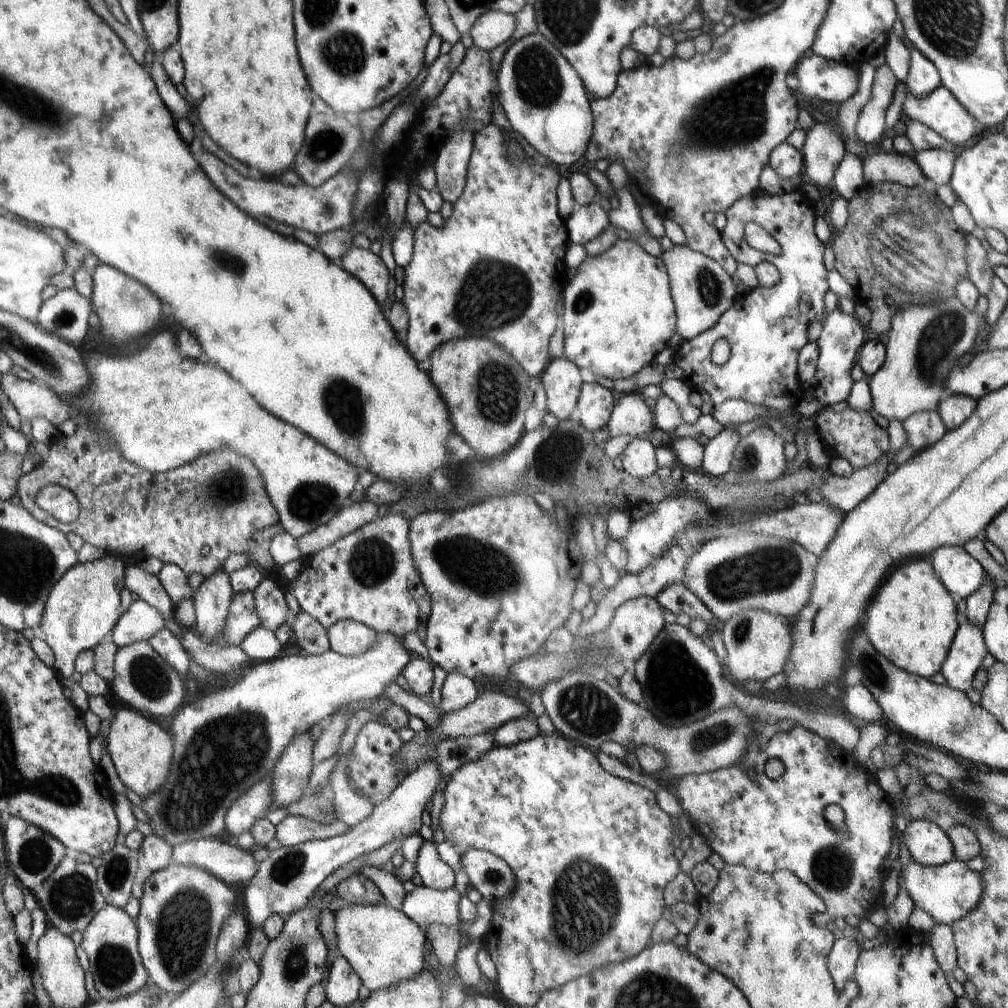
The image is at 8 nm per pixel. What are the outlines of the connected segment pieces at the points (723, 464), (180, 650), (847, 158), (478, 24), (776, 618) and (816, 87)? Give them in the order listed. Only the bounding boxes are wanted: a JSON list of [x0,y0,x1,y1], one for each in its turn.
[[700,427,740,478],[147,628,190,676],[833,152,866,201],[469,10,516,52],[719,608,794,685],[793,55,859,103]]

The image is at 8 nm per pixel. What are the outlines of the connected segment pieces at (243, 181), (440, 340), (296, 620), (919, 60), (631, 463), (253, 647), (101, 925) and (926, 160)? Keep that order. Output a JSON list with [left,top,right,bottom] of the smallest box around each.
[[198,152,358,236],[399,125,569,378],[290,612,330,655],[904,44,941,98],[620,436,657,478],[239,626,285,661],[77,905,149,1002],[913,148,957,187]]

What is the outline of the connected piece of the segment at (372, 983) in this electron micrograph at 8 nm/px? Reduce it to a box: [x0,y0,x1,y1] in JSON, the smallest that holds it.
[334,902,425,993]

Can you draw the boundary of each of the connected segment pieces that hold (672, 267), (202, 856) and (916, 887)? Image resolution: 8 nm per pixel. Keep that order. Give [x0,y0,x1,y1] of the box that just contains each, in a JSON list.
[[661,245,738,341],[172,838,257,886],[901,859,984,926]]

